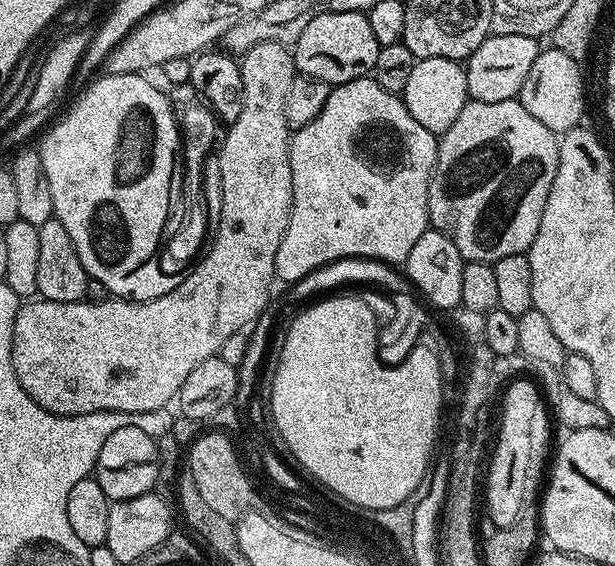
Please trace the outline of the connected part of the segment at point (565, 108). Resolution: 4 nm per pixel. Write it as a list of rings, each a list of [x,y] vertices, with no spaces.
[[[553,46],[540,50],[537,61],[533,61],[533,69],[529,69],[529,77],[525,77],[525,85],[521,85],[517,98],[521,105],[525,105],[525,109],[529,109],[532,117],[537,117],[537,121],[545,125],[545,129],[562,133],[584,122],[583,75],[579,67],[576,59]]]

